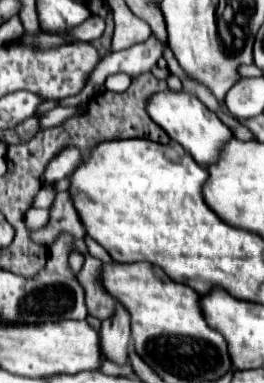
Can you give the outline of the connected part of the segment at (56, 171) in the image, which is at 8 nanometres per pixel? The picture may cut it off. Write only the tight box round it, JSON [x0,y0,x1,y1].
[44,148,84,184]

